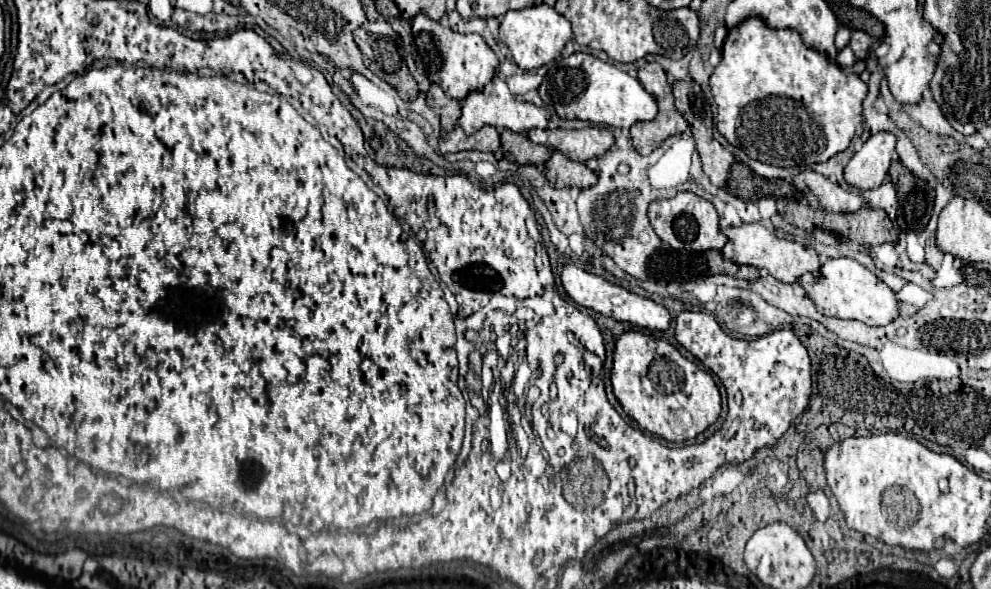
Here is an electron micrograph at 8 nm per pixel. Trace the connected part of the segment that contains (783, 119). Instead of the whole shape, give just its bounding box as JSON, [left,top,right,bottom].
[710,18,868,168]

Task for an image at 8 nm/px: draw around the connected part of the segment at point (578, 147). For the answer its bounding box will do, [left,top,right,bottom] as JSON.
[528,126,614,162]

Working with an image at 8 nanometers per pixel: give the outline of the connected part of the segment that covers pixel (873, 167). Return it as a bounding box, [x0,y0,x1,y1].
[844,132,896,190]

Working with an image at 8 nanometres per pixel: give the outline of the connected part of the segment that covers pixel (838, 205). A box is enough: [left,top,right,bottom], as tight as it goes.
[793,169,864,212]

